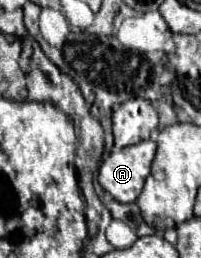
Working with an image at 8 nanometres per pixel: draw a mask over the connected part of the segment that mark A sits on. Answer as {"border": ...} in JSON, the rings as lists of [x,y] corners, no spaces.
{"border":[[[147,139],[133,147],[117,147],[99,167],[99,185],[119,203],[133,203],[151,171],[157,145]]]}

